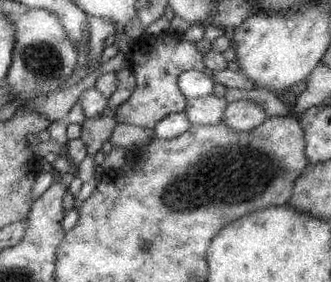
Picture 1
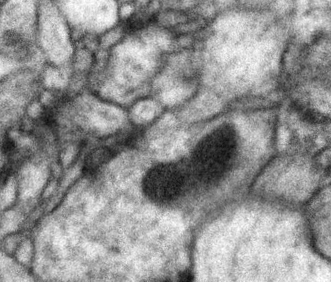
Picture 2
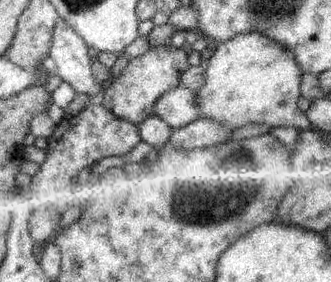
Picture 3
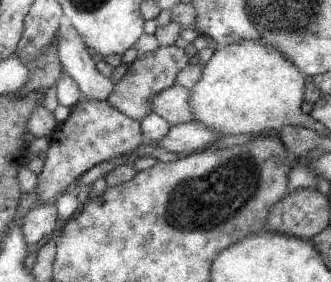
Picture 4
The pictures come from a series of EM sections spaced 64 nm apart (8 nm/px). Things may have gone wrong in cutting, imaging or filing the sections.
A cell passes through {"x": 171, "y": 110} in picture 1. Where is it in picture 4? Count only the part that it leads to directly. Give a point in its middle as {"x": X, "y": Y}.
{"x": 148, "y": 78}

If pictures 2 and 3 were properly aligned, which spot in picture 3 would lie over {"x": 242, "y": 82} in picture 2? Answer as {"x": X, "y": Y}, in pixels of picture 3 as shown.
{"x": 257, "y": 102}

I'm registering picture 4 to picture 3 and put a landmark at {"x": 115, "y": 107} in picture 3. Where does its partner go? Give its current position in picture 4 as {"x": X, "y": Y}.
{"x": 121, "y": 106}

